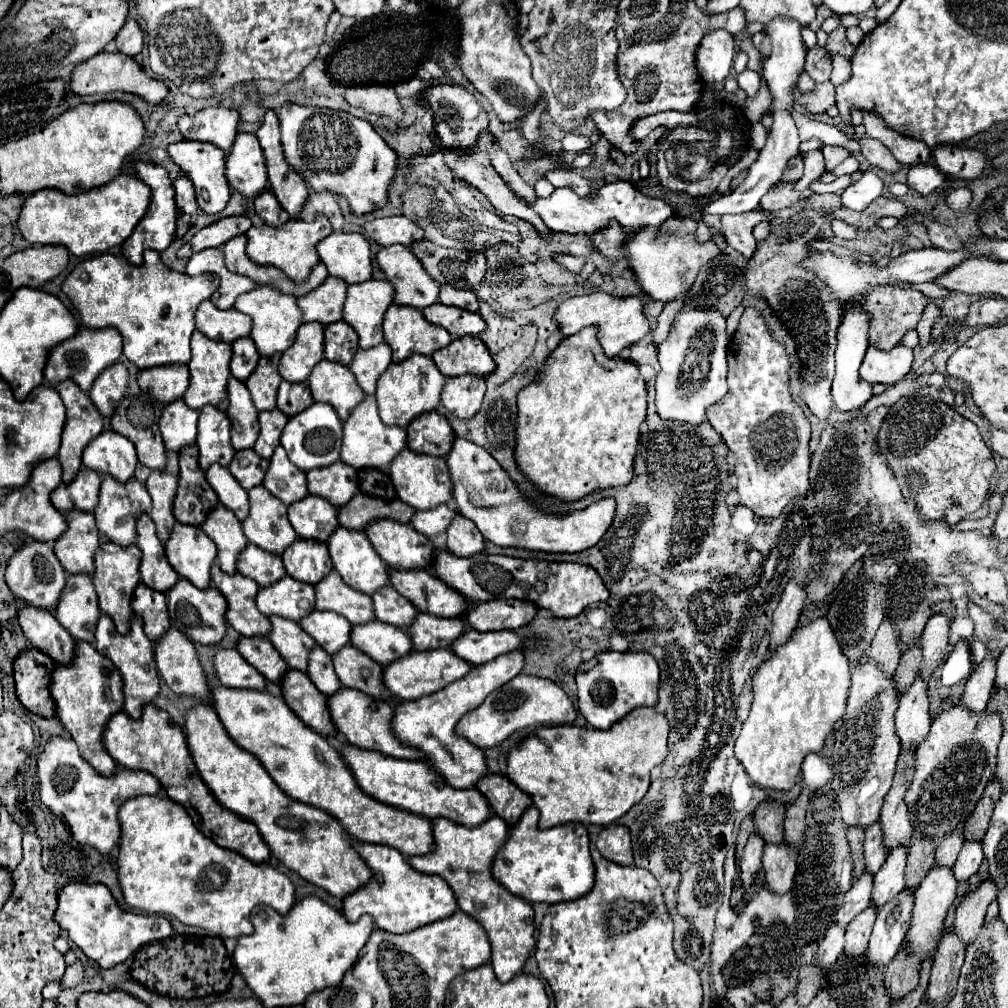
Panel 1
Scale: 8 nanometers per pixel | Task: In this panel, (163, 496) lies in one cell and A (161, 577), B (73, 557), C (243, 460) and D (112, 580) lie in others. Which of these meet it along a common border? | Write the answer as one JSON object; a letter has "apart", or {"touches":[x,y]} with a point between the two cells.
{"A":{"touches":[155,528]},"B":"apart","C":"apart","D":"apart"}

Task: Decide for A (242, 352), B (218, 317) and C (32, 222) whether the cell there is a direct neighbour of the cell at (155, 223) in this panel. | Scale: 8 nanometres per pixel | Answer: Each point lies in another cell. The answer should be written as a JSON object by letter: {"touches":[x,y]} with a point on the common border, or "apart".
{"A":"apart","B":"apart","C":{"touches":[147,208]}}

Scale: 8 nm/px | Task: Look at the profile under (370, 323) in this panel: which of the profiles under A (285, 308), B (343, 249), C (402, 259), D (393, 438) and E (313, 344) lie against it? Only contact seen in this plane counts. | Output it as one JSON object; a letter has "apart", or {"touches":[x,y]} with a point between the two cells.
{"A":"apart","B":{"touches":[360,281]},"C":{"touches":[393,289]},"D":"apart","E":"apart"}

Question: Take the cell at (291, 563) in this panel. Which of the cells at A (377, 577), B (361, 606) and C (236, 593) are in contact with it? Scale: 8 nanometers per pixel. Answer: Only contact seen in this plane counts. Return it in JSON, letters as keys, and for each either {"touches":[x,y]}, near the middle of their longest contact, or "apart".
{"A":{"touches":[329,556]},"B":{"touches":[324,577]},"C":"apart"}

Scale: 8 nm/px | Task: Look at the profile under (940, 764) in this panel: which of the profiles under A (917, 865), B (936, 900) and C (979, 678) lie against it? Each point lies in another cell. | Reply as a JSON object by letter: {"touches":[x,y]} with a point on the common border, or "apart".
{"A":{"touches":[927,837]},"B":"apart","C":{"touches":[971,710]}}

